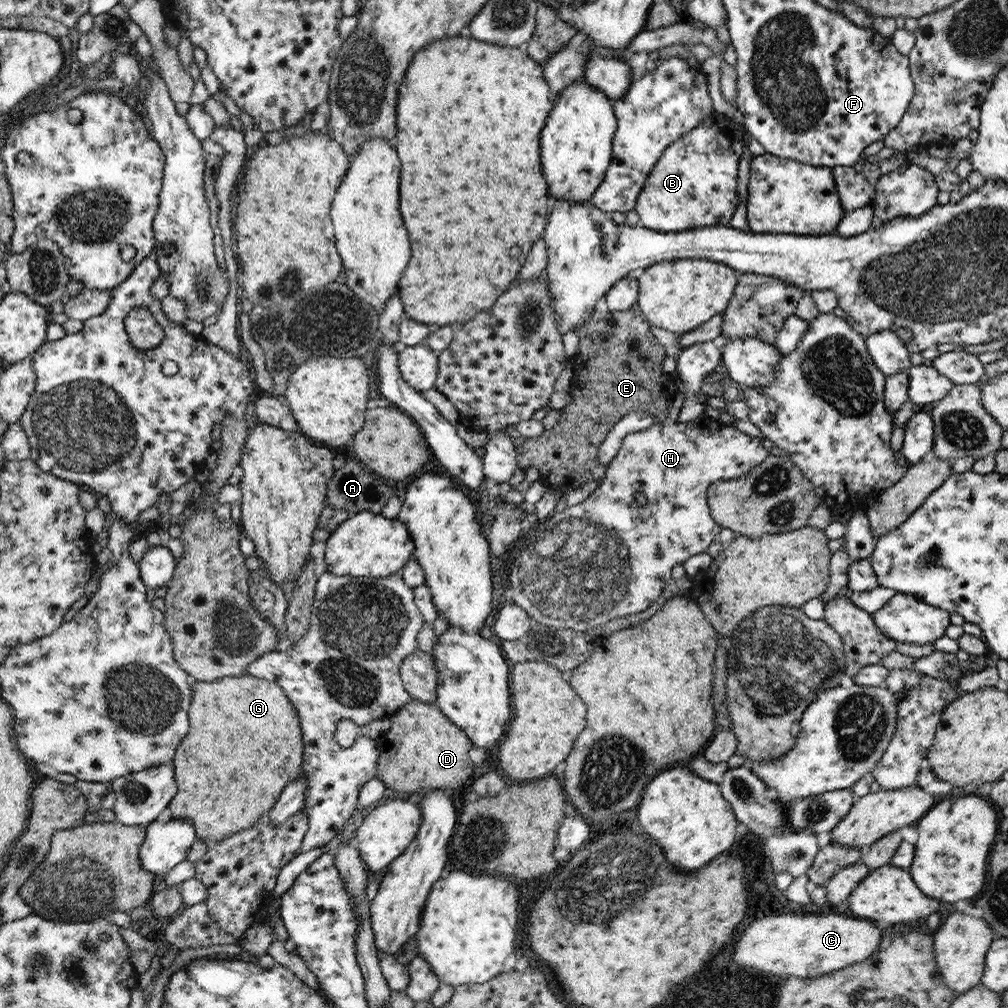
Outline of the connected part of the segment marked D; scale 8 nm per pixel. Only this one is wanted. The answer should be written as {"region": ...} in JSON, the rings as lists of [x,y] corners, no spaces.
{"region":[[[411,700],[408,704],[401,706],[390,719],[391,727],[377,740],[380,756],[377,761],[376,775],[387,788],[394,792],[408,792],[408,794],[421,790],[449,791],[462,786],[472,776],[474,766],[468,756],[472,742],[468,740],[469,736],[441,710],[441,707],[434,703]]]}

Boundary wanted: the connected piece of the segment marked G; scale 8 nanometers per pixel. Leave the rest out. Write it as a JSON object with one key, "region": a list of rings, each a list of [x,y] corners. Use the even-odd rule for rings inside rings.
{"region":[[[244,674],[212,682],[197,681],[194,689],[190,708],[192,732],[180,746],[176,758],[180,794],[171,802],[170,807],[173,819],[193,820],[199,838],[209,846],[249,829],[266,817],[269,810],[277,804],[282,790],[303,774],[306,744],[297,709],[276,682]]]}

